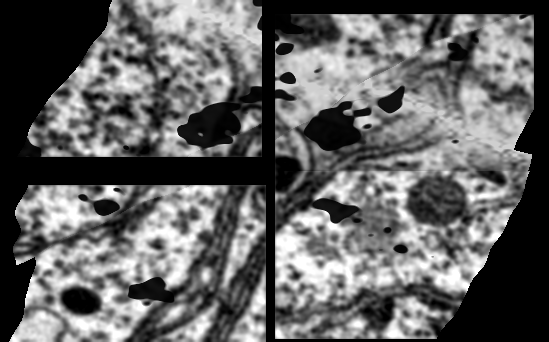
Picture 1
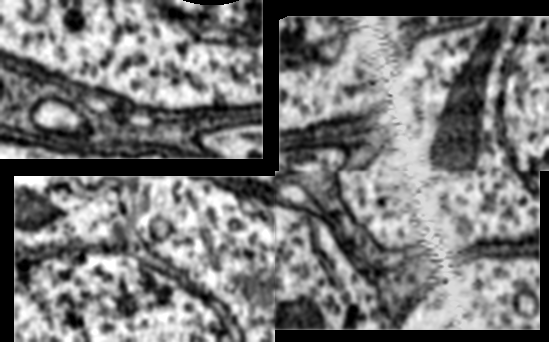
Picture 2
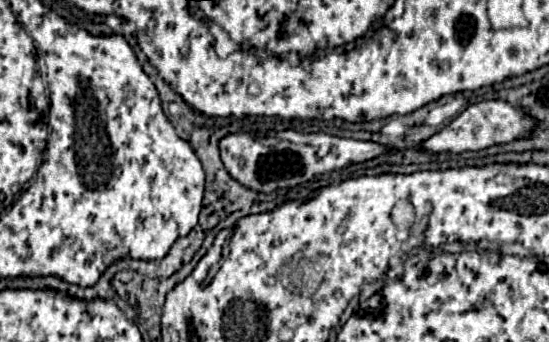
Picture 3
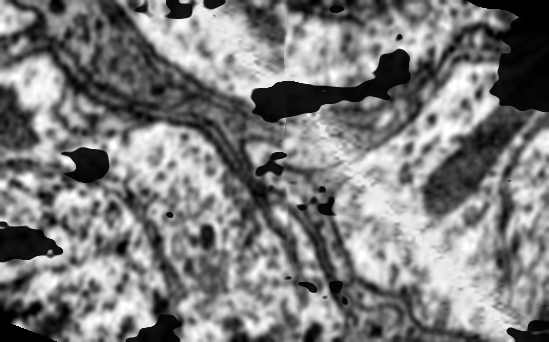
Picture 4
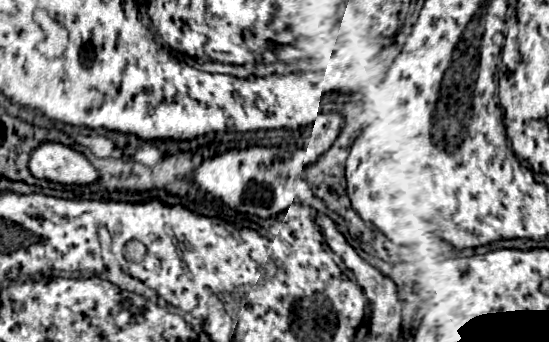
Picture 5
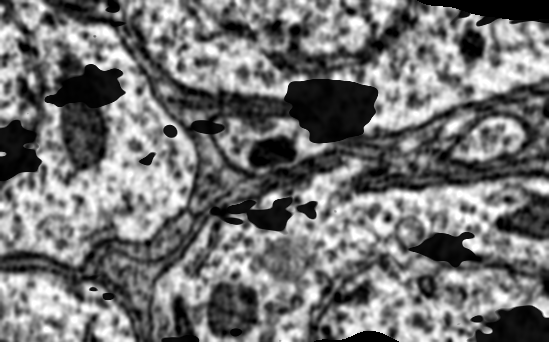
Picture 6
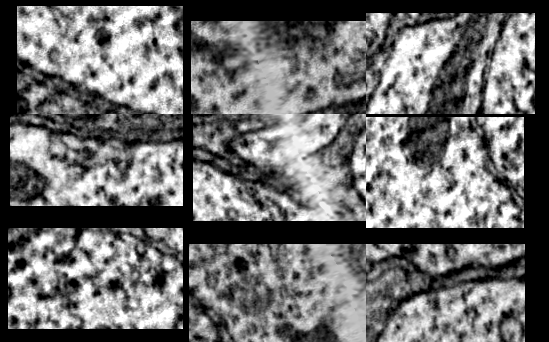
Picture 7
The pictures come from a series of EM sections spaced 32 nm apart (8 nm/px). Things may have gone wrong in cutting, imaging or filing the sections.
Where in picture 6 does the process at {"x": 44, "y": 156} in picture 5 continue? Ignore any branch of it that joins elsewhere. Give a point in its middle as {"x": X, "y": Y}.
{"x": 491, "y": 138}

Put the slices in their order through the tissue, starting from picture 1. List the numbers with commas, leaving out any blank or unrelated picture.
1, 3, 6, 5, 2, 7, 4

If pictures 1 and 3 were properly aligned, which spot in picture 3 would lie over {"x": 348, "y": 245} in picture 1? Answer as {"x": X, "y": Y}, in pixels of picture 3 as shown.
{"x": 326, "y": 257}

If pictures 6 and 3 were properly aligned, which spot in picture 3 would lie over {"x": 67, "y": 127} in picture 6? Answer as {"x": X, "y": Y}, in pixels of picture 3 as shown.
{"x": 76, "y": 146}

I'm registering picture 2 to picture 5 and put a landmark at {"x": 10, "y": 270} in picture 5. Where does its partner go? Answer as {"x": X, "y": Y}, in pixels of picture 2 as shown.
{"x": 38, "y": 246}

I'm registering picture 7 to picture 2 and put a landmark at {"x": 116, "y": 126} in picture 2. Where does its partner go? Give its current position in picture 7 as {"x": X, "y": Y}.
{"x": 137, "y": 117}

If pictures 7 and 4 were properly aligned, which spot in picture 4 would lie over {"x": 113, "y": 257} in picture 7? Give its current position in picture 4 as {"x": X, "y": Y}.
{"x": 93, "y": 210}

